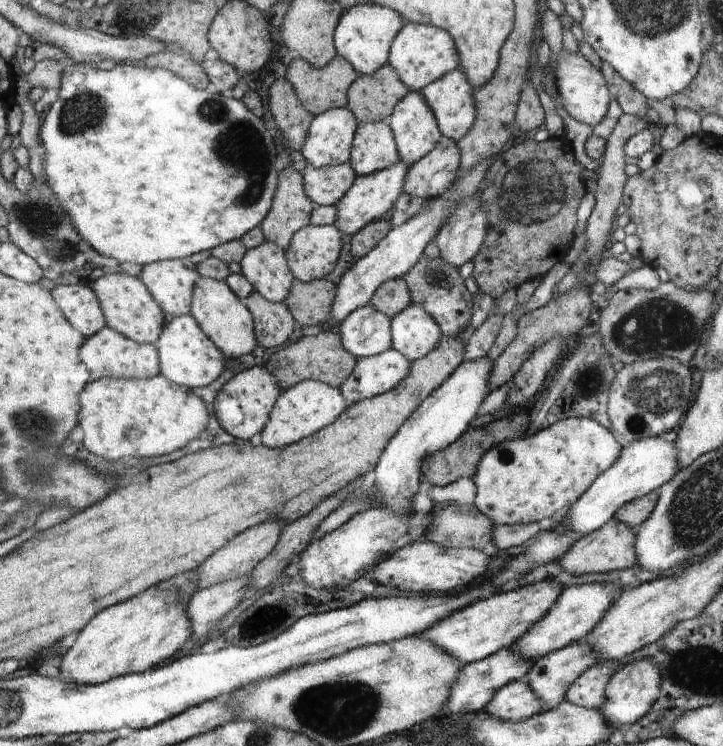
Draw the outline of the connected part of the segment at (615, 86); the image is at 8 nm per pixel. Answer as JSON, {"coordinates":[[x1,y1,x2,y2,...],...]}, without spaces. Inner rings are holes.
{"coordinates":[[602,61,600,69,610,94,616,98,622,112,638,118,645,117,649,109,647,98,627,80,624,80,608,62]]}

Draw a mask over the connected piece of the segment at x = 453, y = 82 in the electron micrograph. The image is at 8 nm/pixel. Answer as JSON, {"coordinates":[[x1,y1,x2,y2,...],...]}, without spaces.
{"coordinates":[[461,67,436,79,419,91,432,110,441,134,456,142,472,128,472,124,476,120,476,102,474,102,473,92,474,89,468,84,466,74]]}

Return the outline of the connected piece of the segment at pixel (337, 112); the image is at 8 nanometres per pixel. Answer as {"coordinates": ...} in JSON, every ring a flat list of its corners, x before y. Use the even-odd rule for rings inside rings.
{"coordinates":[[347,106,316,115,301,148,304,158,314,168,348,163,358,125]]}

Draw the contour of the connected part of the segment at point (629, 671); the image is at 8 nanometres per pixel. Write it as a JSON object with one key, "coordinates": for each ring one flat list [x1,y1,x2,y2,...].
{"coordinates":[[648,658,625,663,606,684,606,702,599,708,602,716,608,720,610,726,618,730,624,724,631,724,640,720,652,705,658,700,660,694,660,670]]}

